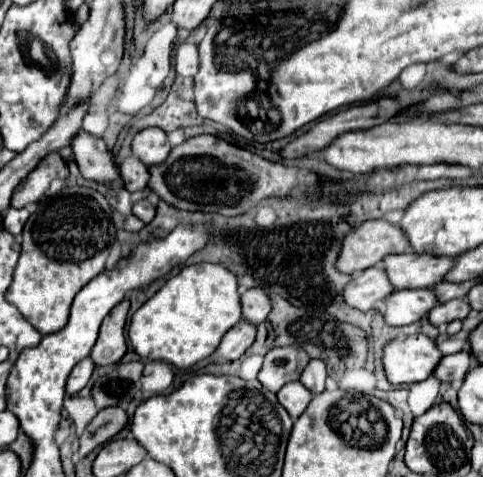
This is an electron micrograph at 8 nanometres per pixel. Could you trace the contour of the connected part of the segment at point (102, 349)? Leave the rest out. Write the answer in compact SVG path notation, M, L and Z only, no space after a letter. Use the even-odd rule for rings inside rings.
M123 299L105 317L99 337L97 337L97 343L91 349L91 359L97 367L117 365L121 361L121 357L125 355L125 351L127 351L127 343L125 343L127 311L129 311L129 301Z

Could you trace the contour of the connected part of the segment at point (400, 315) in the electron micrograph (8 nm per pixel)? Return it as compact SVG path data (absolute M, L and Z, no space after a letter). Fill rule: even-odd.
M403 289L385 299L383 317L389 325L411 325L429 315L439 305L435 291L431 289Z

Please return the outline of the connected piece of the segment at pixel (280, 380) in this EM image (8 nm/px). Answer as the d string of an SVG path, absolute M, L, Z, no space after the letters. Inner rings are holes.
M273 347L265 355L259 381L265 389L277 393L285 383L297 381L309 361L309 355L301 347Z

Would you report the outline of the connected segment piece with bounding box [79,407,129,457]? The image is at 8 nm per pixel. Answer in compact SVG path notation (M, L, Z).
M121 407L101 409L93 417L93 421L85 427L83 435L79 437L79 441L81 441L79 455L87 457L99 445L111 441L111 437L115 437L127 425L127 421L129 421L129 417L127 417L127 413Z

